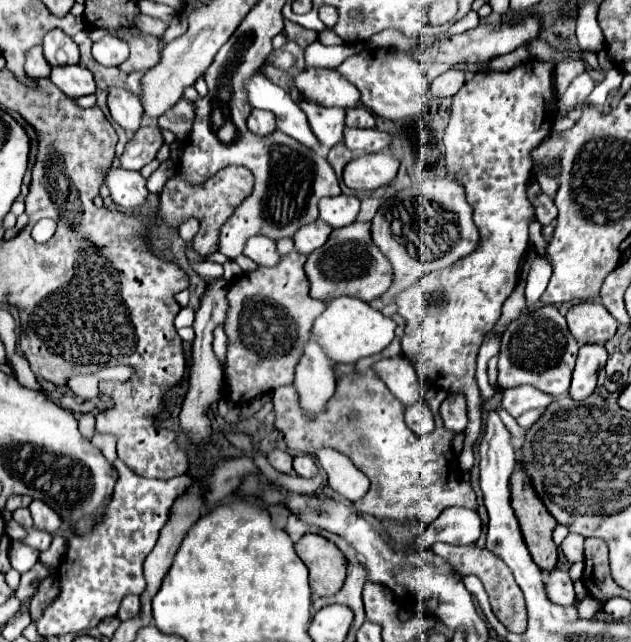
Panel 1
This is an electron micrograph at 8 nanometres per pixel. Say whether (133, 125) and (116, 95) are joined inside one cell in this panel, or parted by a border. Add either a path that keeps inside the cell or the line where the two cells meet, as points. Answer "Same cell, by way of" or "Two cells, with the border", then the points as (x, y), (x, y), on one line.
Same cell, by way of (130, 109)

